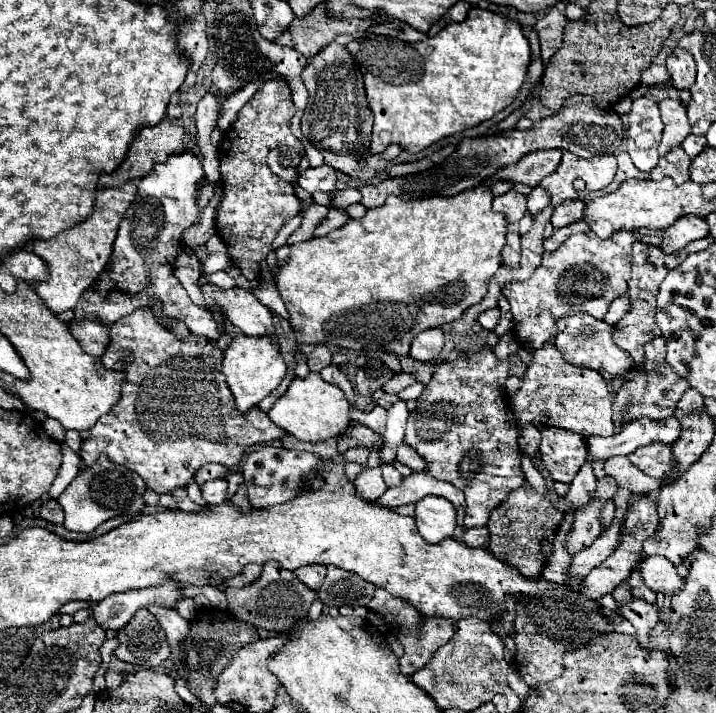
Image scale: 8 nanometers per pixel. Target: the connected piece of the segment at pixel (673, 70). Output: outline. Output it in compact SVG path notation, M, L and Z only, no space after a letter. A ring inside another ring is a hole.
M676 47L666 59L666 69L670 71L672 85L676 89L690 89L692 87L692 83L696 79L696 63L688 51Z

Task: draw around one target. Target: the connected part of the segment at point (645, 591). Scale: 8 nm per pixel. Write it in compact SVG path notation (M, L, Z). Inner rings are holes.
M640 563L636 565L636 569L632 571L630 579L628 579L628 585L630 585L630 591L634 597L640 597L648 603L656 603L656 593L652 589L646 587L646 583L642 581L642 575L640 575Z

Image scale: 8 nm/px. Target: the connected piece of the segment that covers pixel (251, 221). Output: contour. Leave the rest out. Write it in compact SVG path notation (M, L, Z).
M276 79L276 81L266 81L256 93L254 97L240 109L238 119L234 121L234 125L226 131L220 147L218 147L218 159L220 159L220 175L222 175L222 187L224 187L224 195L222 195L222 203L216 211L216 233L218 237L228 245L230 249L230 257L232 261L238 263L242 275L246 279L256 279L260 273L260 263L266 259L266 255L270 253L270 245L276 237L276 233L280 231L282 225L286 225L294 215L298 215L300 211L300 201L296 199L296 195L292 193L292 185L280 177L276 177L270 167L266 165L266 155L270 149L278 149L278 147L292 147L296 149L300 155L304 153L304 145L290 133L290 119L294 117L296 107L292 103L292 93L286 81Z

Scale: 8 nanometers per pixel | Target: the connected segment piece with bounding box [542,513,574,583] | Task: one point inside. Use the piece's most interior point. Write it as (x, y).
(556, 569)

